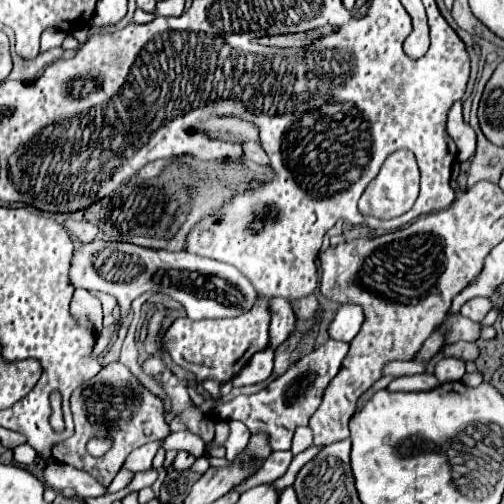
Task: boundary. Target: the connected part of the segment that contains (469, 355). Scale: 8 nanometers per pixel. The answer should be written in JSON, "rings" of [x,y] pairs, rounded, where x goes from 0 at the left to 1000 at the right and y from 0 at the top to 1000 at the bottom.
{"rings":[[[909,677],[909,681],[897,681],[897,685],[885,685],[877,692],[877,700],[885,708],[913,708],[921,716],[940,716],[948,708],[948,688],[944,681],[929,681],[929,677]]]}

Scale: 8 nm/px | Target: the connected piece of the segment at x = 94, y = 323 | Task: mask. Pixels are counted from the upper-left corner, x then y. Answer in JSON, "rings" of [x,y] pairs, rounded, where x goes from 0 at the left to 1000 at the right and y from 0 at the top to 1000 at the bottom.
{"rings":[[[151,573],[143,601],[139,601],[139,625],[147,629],[147,637],[175,653],[179,661],[187,661],[190,669],[198,669],[204,653],[204,615],[202,601],[194,589],[171,589],[179,585],[167,573]]]}

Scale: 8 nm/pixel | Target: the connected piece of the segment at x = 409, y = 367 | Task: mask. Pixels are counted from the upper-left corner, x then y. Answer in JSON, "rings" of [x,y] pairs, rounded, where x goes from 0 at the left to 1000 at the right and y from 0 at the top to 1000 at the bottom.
{"rings":[[[774,716],[766,720],[762,736],[758,736],[758,748],[766,744],[821,744],[821,740],[837,740],[845,728],[845,720],[833,720],[833,716]]]}

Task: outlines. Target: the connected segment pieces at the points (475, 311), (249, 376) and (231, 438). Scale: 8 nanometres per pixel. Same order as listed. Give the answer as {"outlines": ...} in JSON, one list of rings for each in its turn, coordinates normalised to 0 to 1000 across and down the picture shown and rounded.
{"outlines":[[[[940,589],[940,593],[933,593],[933,597],[925,597],[925,601],[917,605],[913,621],[917,621],[921,629],[952,641],[972,613],[976,613],[976,597],[972,597],[968,589]]],[[[516,696],[508,700],[492,728],[484,728],[484,736],[476,736],[476,744],[468,744],[464,764],[508,764],[508,760],[524,760],[544,728],[544,696]]],[[[460,833],[454,837],[456,857],[444,887],[448,891],[448,911],[456,917],[464,915],[474,897],[492,881],[498,857],[478,835]]]]}

